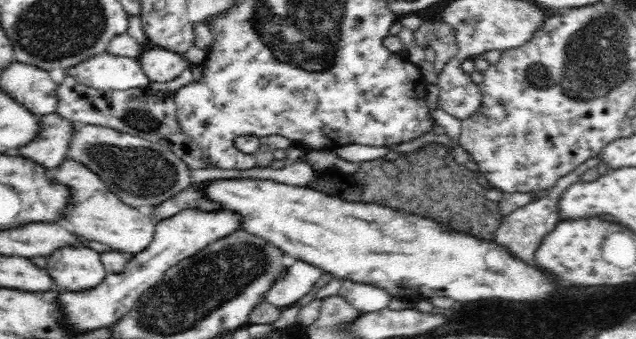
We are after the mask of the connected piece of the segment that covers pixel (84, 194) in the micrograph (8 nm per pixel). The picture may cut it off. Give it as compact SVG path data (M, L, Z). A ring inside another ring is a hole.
M67 159L55 172L53 180L73 188L73 202L65 210L65 220L71 224L71 230L75 234L106 244L111 250L119 251L130 258L145 250L153 240L157 221L151 216L144 216L136 207L123 204L117 194L109 192L109 187L101 182L99 175L82 162Z

